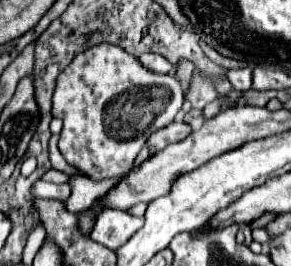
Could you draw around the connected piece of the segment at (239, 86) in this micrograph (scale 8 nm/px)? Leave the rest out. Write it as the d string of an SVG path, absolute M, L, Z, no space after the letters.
M239 68L239 70L227 70L227 80L235 90L247 90L251 88L251 68Z

